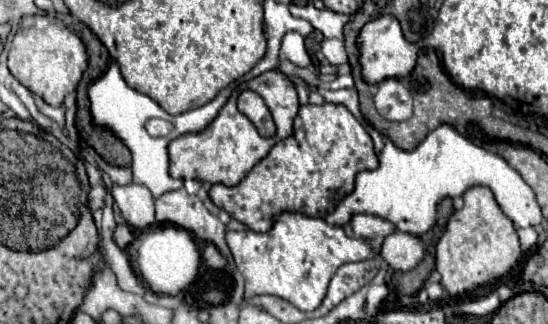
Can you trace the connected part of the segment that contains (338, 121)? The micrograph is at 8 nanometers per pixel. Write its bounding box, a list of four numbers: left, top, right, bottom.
[210,104,378,232]

